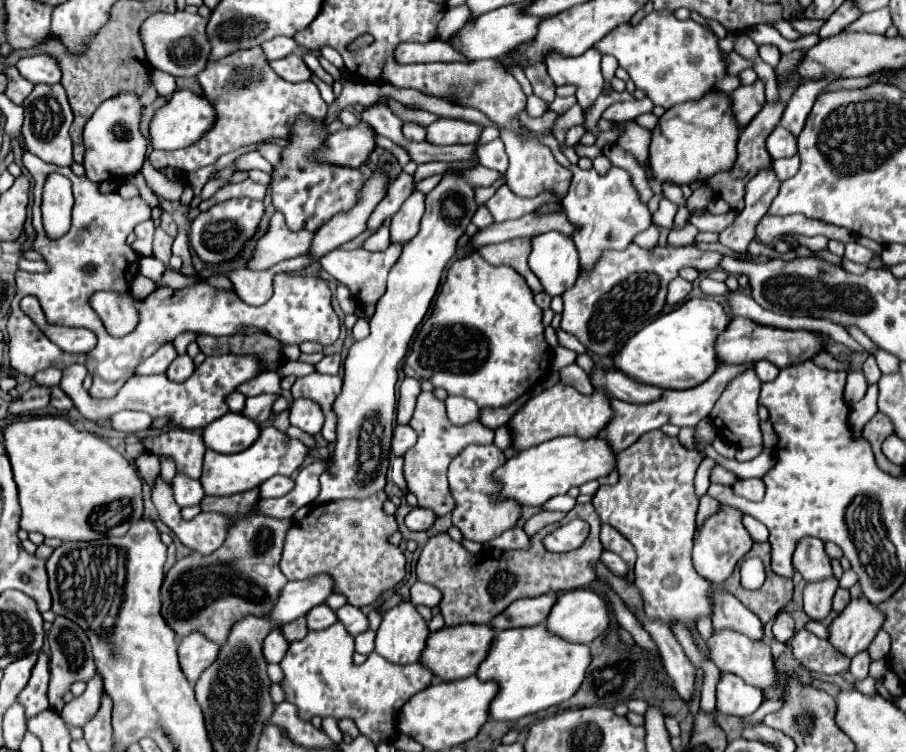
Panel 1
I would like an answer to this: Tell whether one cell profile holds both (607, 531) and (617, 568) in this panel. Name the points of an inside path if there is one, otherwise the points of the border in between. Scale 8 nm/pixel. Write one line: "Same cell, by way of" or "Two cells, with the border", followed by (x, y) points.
Two cells, with the border (603, 549), (609, 550), (610, 552), (615, 552), (618, 556), (622, 557), (622, 560), (625, 560), (625, 563), (628, 563), (630, 566), (632, 566)

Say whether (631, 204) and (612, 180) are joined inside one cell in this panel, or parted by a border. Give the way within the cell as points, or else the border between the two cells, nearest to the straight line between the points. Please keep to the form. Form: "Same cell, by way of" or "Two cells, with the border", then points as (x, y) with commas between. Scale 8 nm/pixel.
Same cell, by way of (626, 185)

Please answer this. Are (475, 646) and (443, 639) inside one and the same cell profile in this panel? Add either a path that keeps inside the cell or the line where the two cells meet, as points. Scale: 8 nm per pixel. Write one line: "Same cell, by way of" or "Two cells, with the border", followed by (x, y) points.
Same cell, by way of (459, 646)

